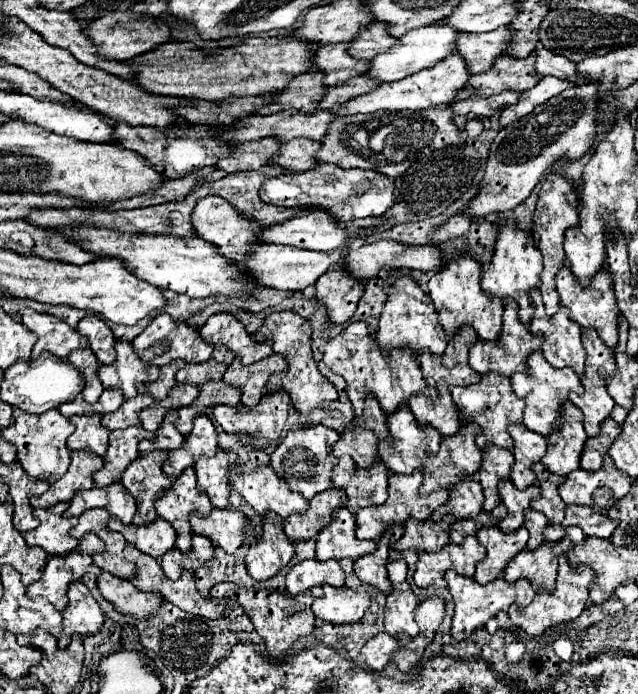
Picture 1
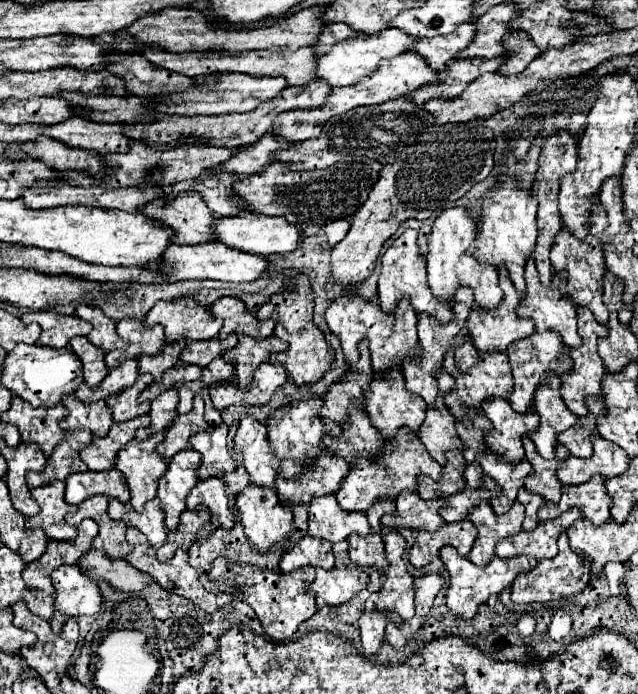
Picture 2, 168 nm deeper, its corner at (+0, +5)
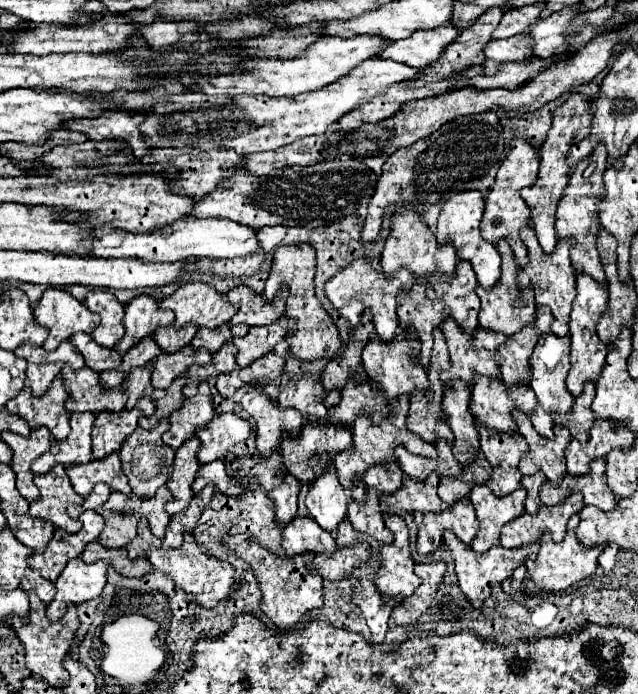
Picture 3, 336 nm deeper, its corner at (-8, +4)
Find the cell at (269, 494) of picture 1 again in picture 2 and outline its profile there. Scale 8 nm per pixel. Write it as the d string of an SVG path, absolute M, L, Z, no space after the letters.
M242 417L238 433L234 437L236 445L242 445L244 467L250 475L250 483L256 487L274 487L276 477L298 479L302 467L292 467L278 459L268 445L266 427L254 417Z

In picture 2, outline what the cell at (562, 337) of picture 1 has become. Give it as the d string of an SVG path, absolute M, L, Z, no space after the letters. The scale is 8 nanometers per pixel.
M528 259L526 263L526 297L520 303L518 315L524 319L532 319L536 323L536 331L544 333L544 331L558 331L564 339L564 345L576 349L580 347L582 337L576 331L576 307L570 301L570 297L566 293L560 291L560 275L554 273L550 287L542 287L540 279L538 279L538 271L534 267L534 261Z

